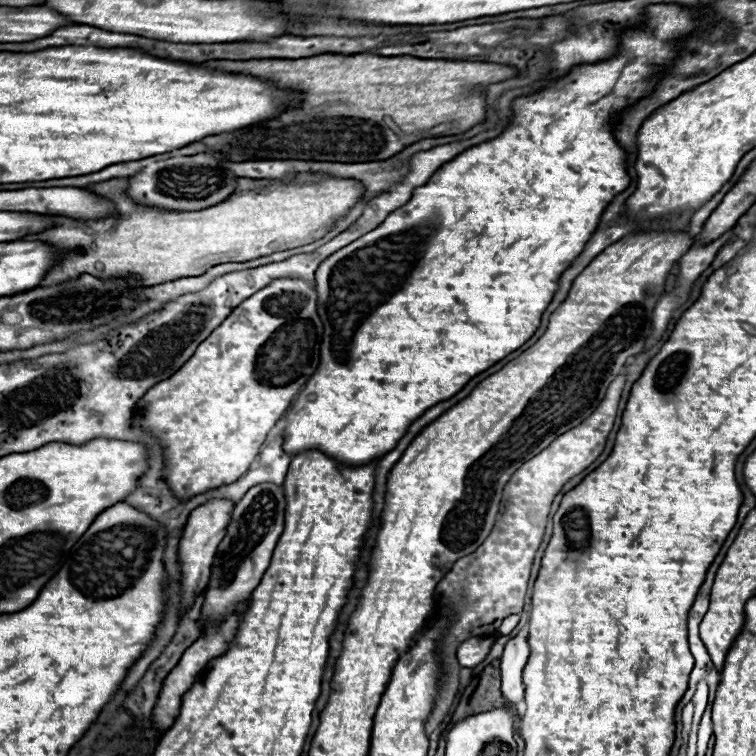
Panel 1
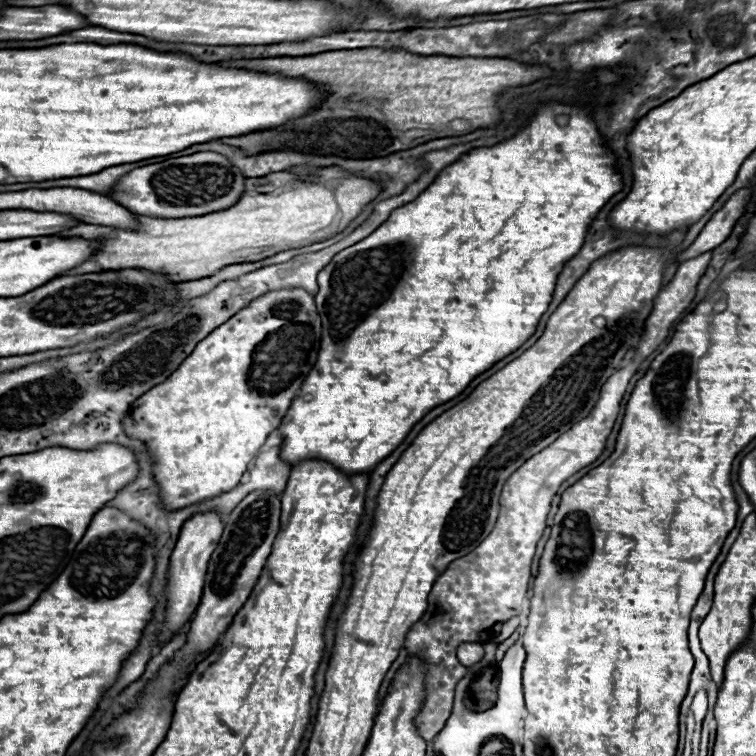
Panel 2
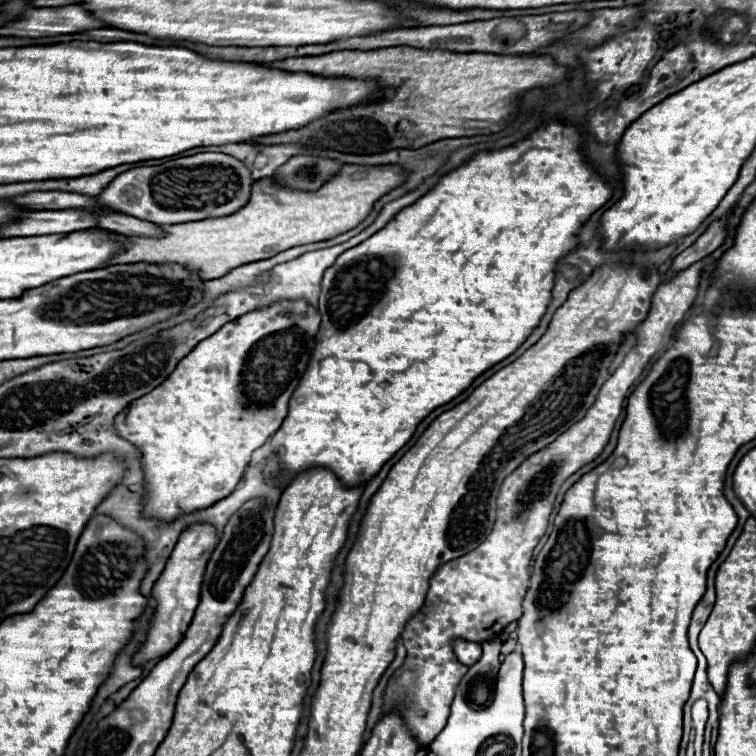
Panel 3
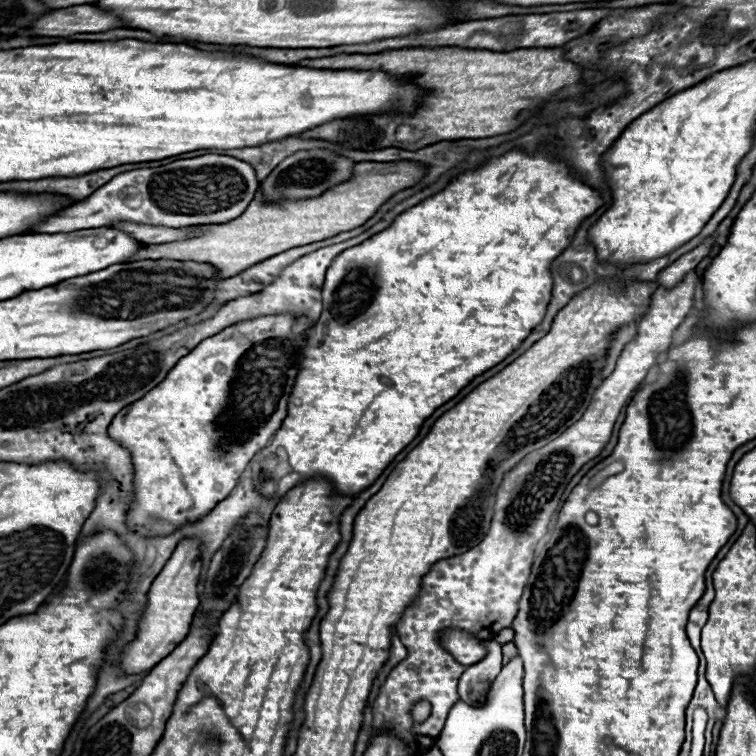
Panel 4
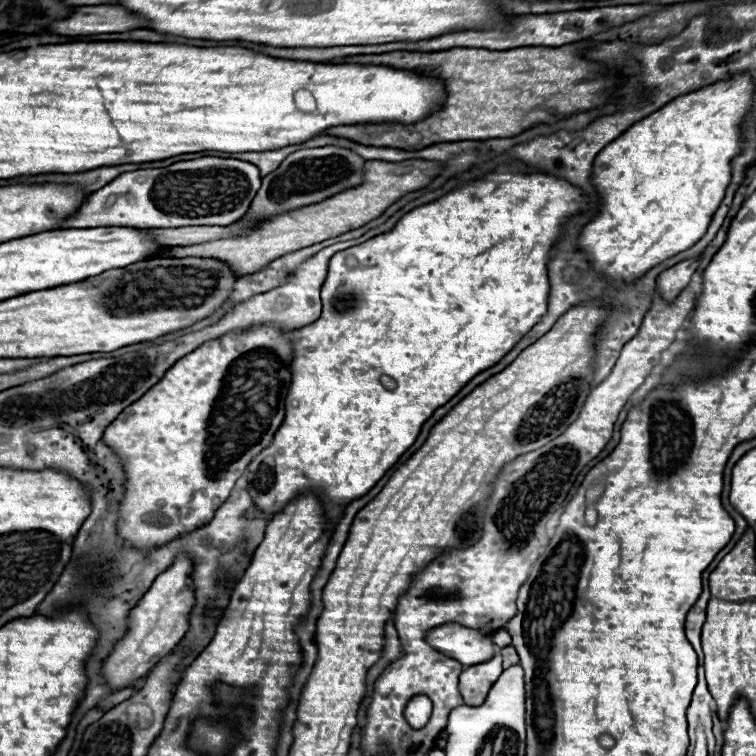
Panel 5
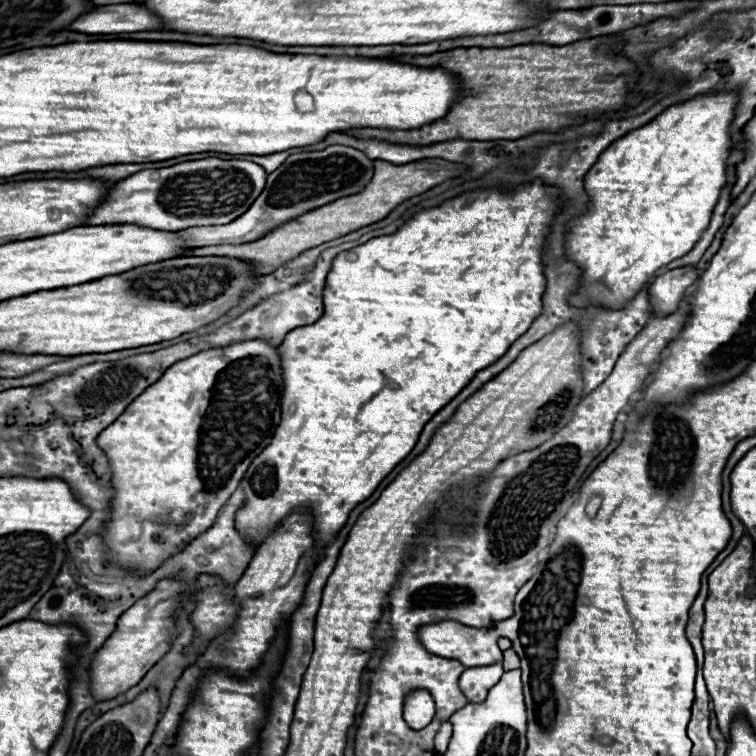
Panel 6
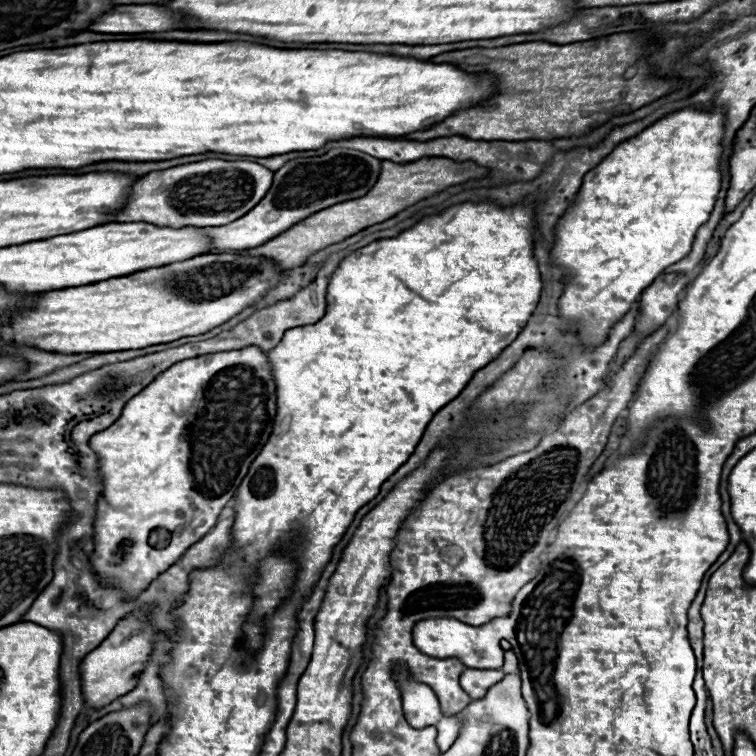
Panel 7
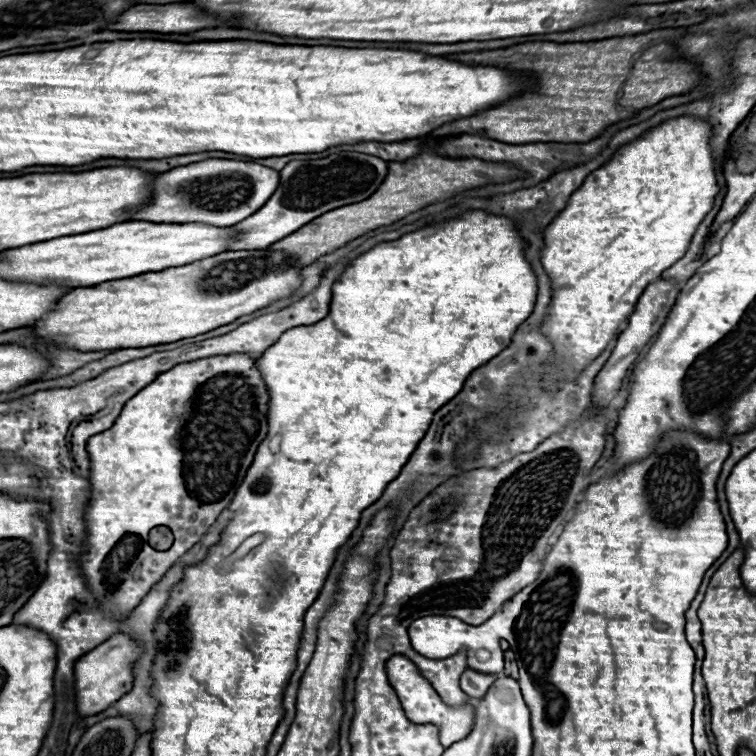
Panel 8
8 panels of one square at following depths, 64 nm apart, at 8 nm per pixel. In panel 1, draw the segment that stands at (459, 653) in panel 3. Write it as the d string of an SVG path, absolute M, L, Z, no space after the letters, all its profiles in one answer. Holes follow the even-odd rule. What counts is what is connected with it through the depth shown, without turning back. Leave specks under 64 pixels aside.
M472 637L468 640L464 640L460 646L458 646L458 662L464 666L464 668L474 668L478 666L486 654L489 653L492 647L492 639L490 637Z

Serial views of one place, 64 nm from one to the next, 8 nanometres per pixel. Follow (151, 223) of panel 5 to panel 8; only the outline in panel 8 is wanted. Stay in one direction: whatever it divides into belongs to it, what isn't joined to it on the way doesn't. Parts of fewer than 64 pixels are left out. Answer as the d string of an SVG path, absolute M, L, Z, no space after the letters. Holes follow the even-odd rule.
M204 160L188 166L178 166L168 172L156 174L152 194L144 208L134 212L130 220L146 220L158 224L210 224L232 226L248 218L256 208L262 208L268 196L276 190L278 172L264 168L256 162L238 160Z

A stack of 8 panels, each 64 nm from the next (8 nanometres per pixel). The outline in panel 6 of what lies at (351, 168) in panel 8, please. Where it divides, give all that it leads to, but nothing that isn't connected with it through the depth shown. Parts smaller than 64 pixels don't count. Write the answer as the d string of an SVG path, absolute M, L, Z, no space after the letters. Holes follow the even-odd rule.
M328 146L320 152L292 154L286 158L286 162L278 170L268 174L262 194L254 200L252 208L244 212L244 216L224 226L184 228L184 230L178 230L176 236L188 246L242 244L248 240L258 240L260 236L268 234L270 228L284 224L284 220L292 220L292 216L300 216L300 212L308 212L340 196L350 196L352 192L360 192L364 184L372 180L372 172L374 172L372 160L368 160L360 150L354 150L348 146Z

